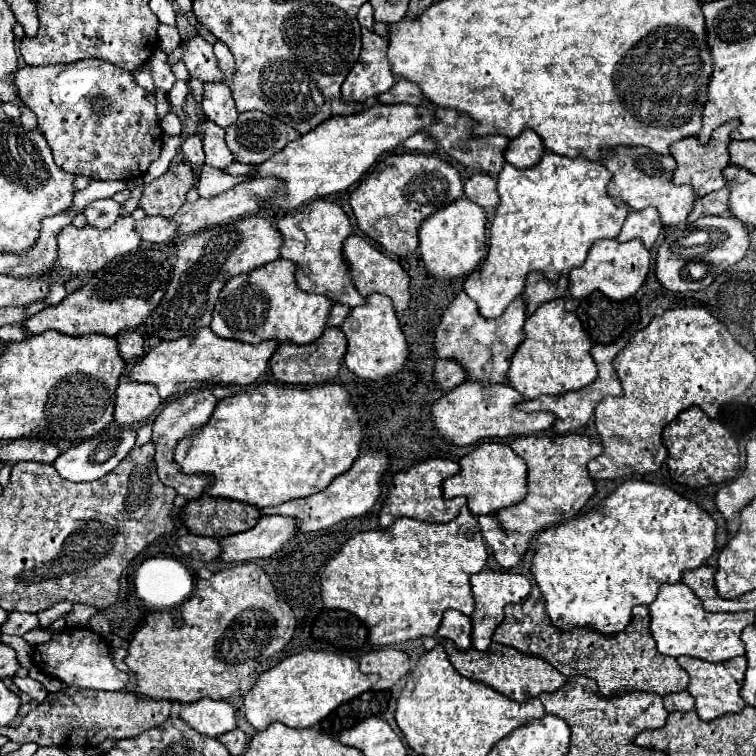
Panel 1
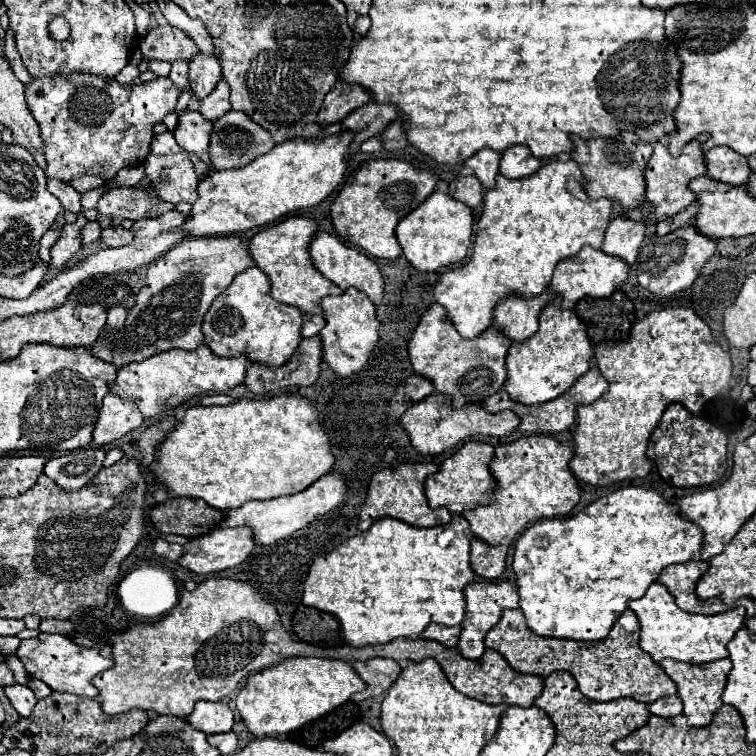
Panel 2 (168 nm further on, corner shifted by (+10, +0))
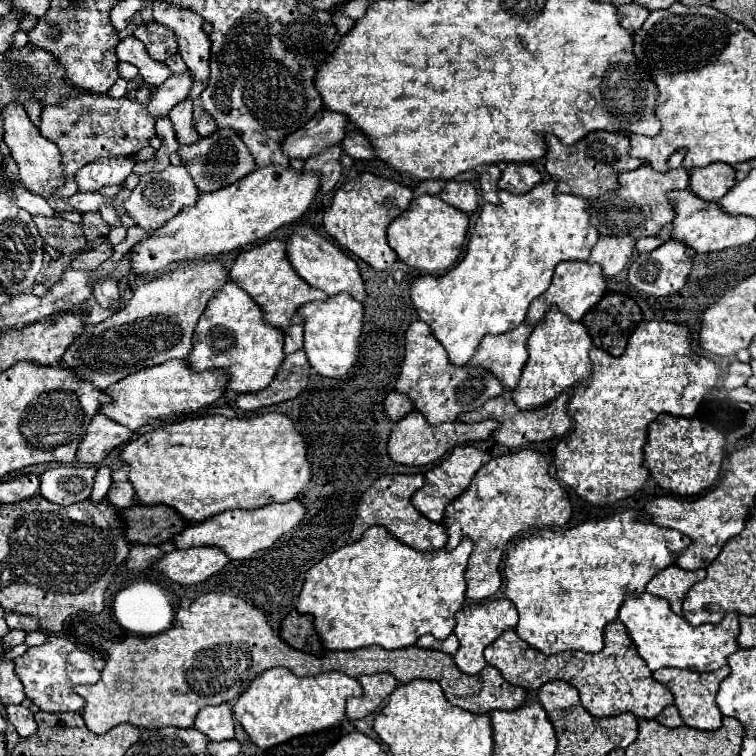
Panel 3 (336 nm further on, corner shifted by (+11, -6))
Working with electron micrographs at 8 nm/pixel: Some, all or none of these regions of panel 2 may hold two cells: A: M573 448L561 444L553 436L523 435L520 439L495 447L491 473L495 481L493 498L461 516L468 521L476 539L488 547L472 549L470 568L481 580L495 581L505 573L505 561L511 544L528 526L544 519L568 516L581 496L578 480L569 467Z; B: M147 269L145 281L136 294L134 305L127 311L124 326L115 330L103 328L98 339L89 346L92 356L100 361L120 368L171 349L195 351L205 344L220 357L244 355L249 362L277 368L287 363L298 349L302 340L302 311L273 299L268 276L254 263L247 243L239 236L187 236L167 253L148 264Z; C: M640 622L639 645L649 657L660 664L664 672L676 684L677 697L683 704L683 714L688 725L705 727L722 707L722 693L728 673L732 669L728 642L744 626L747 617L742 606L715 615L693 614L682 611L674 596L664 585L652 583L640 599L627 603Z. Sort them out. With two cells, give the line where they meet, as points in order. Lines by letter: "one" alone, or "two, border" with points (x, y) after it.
A: one
B: two, border (254, 264), (239, 272), (213, 299), (201, 322), (200, 330), (203, 335), (203, 343)
C: two, border (728, 658), (693, 663), (666, 657), (658, 662)

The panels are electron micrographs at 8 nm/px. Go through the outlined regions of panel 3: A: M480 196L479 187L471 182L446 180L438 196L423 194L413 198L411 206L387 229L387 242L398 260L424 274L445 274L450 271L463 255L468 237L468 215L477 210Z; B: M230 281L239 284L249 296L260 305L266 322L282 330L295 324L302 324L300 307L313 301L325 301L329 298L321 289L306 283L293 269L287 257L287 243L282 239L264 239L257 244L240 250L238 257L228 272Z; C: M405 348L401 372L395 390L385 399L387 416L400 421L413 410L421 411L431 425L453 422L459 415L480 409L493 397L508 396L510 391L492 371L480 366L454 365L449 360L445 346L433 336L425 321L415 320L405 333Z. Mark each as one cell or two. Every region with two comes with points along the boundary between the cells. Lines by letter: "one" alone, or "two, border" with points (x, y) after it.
A: two, border (437, 196), (453, 206), (468, 214)
B: one
C: two, border (395, 390), (403, 392), (415, 409)

